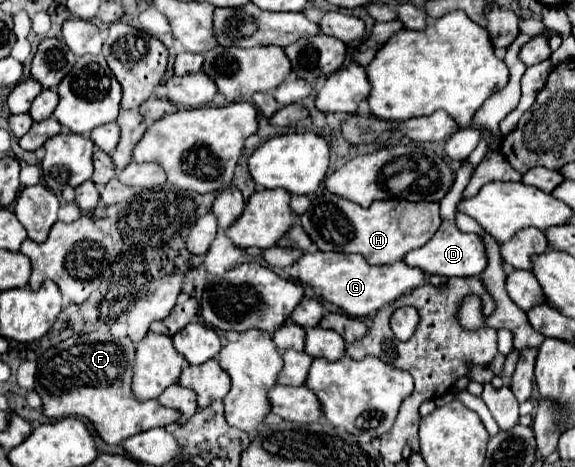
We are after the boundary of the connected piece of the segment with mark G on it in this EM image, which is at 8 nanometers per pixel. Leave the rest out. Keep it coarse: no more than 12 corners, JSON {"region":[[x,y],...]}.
{"region":[[305,253],[291,277],[373,317],[425,273],[353,253]]}

